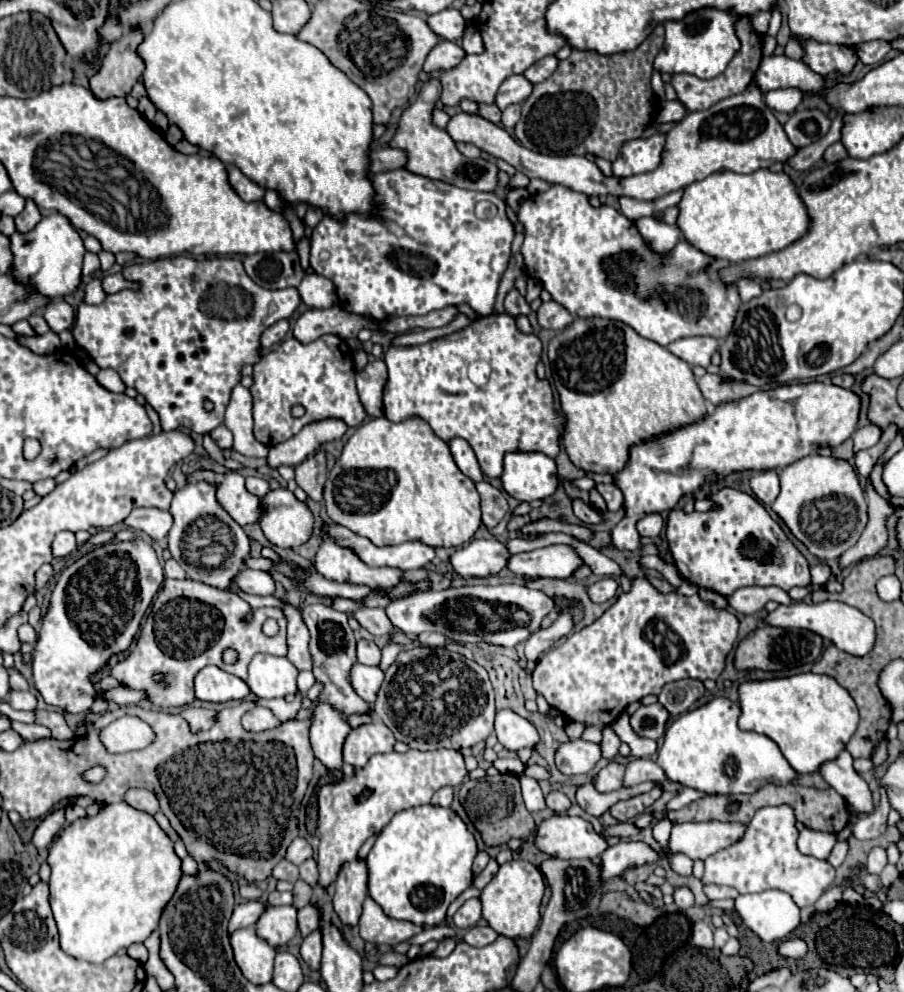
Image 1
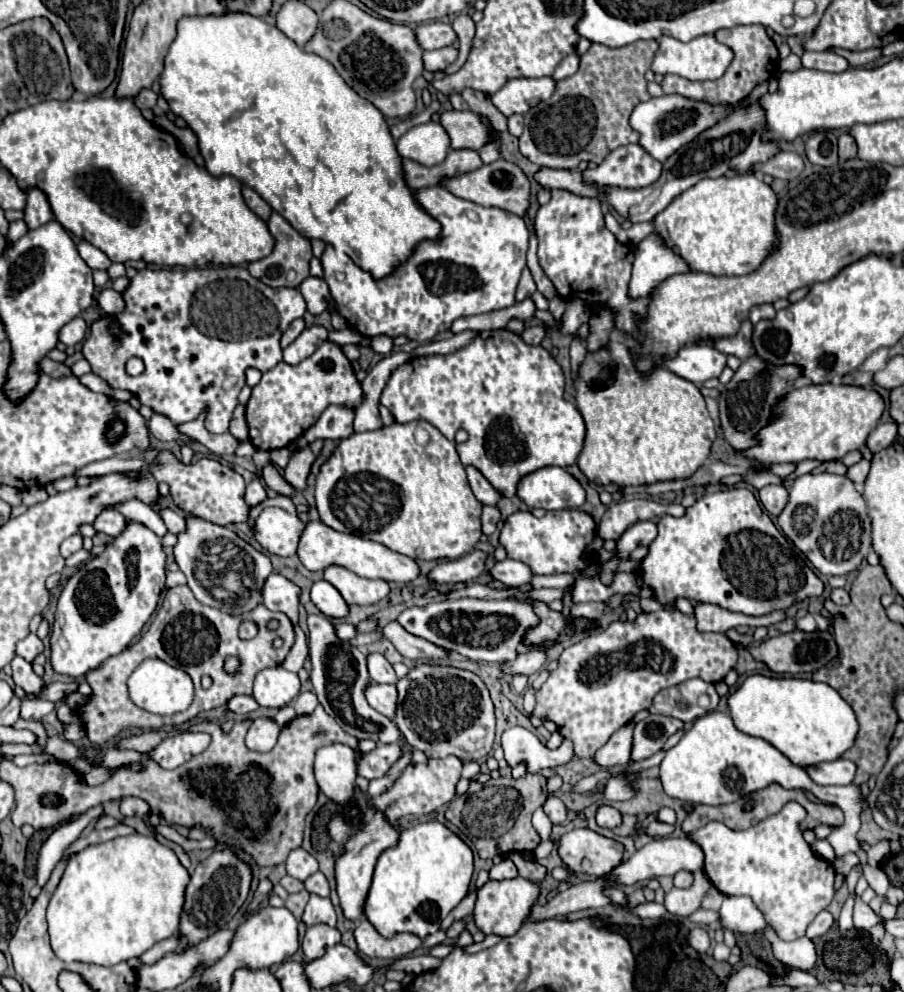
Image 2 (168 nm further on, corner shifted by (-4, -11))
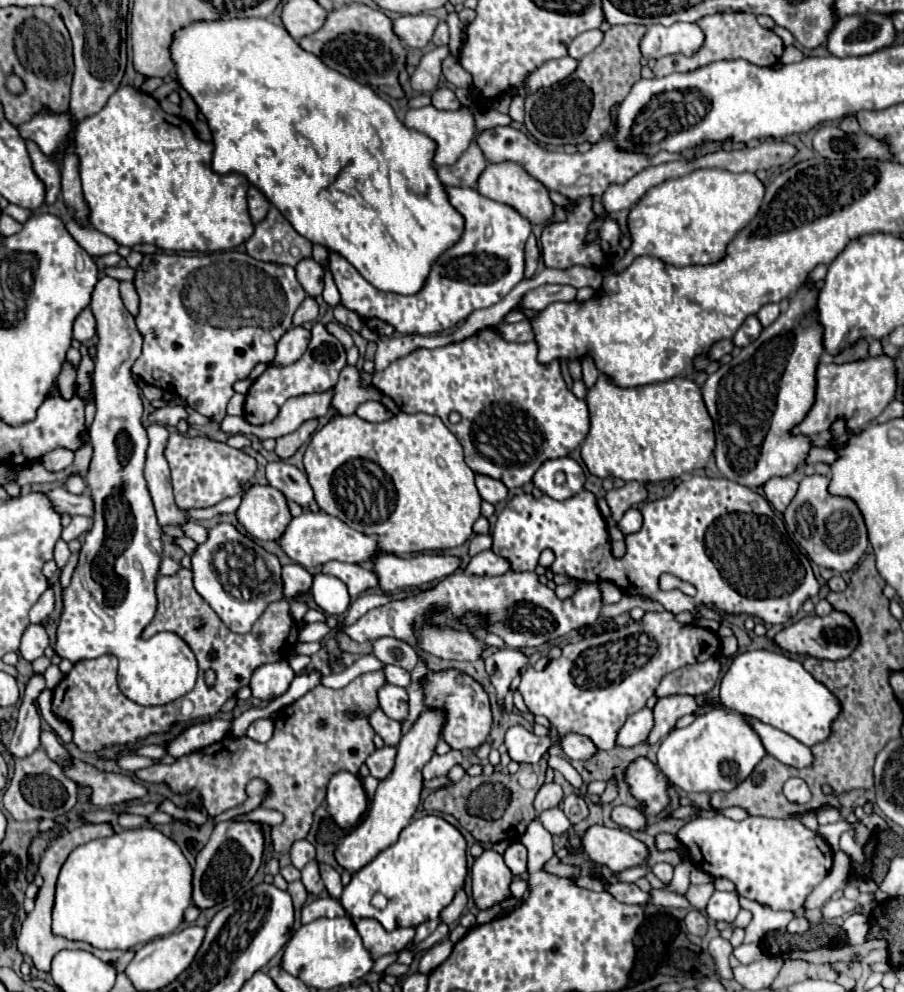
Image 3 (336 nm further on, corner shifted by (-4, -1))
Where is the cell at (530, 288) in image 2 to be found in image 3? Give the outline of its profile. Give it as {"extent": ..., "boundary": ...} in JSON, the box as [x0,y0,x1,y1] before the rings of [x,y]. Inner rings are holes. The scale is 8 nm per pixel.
{"extent":[526,235,540,279],"boundary":[[[532,235],[526,243],[526,277],[528,279],[536,273],[538,259],[540,259],[540,251],[538,251],[538,245],[536,245],[536,237]]]}

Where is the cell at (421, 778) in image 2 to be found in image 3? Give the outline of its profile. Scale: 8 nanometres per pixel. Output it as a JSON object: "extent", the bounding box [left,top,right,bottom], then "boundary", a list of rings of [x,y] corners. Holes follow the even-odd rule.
{"extent":[422,751,464,781],"boundary":[[[448,751],[446,755],[434,755],[422,769],[424,781],[430,781],[432,777],[440,777],[440,775],[448,775],[448,771],[456,765],[462,763],[464,755],[460,751]]]}

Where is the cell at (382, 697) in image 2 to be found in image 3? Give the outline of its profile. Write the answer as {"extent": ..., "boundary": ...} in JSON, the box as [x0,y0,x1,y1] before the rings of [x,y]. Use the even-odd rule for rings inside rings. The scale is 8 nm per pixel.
{"extent":[378,683,408,721],"boundary":[[[392,683],[382,685],[378,689],[378,701],[382,711],[396,721],[402,721],[408,713],[408,693],[404,687],[396,687]]]}

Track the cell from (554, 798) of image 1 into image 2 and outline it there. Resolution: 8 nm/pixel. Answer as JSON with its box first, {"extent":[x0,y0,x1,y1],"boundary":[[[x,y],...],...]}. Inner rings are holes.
{"extent":[542,795,568,825],"boundary":[[[550,795],[550,797],[546,799],[546,803],[542,805],[542,809],[544,809],[544,813],[550,817],[552,823],[560,823],[560,825],[562,825],[562,823],[568,821],[568,811],[566,811],[562,799],[558,799],[558,797],[554,797],[554,795]]]}

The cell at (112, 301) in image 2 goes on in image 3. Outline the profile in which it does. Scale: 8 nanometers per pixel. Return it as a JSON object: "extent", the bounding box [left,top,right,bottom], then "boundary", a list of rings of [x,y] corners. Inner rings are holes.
{"extent":[120,281,138,315],"boundary":[[[122,281],[120,283],[120,295],[122,295],[122,301],[126,305],[126,309],[136,315],[136,307],[138,307],[138,295],[136,295],[136,289],[132,287],[132,283],[128,281]]]}

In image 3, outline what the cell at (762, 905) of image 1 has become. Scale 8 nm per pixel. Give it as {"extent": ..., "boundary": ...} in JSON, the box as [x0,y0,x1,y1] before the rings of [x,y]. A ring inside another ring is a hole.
{"extent":[706,891,740,923],"boundary":[[[714,891],[714,895],[710,897],[710,903],[706,907],[706,913],[710,919],[714,921],[726,921],[726,923],[734,923],[736,915],[740,913],[740,901],[738,901],[738,893],[730,891],[730,893],[722,893],[722,891]]]}

